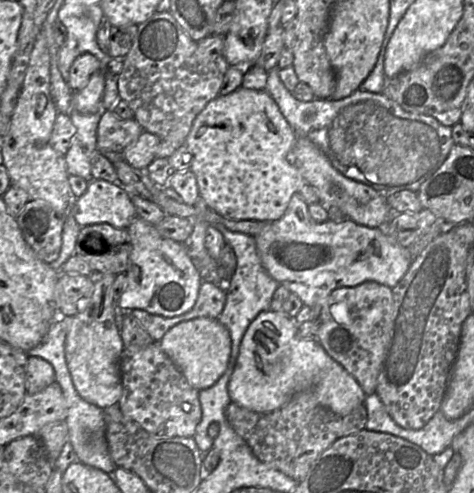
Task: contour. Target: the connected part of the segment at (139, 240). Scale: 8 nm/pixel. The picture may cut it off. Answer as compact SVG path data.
M136 216L127 228L131 252L125 272L128 283L116 306L123 313L135 309L163 317L175 317L192 309L198 298L201 276L190 259L186 246L163 238L155 226Z

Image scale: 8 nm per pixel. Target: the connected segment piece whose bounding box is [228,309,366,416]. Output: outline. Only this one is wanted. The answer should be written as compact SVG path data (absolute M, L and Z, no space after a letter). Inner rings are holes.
M261 312L247 328L239 349L235 368L228 384L232 403L258 413L268 413L284 406L301 392L313 393L323 407L335 414L345 416L364 404L366 394L358 381L322 347L318 340L302 337L293 318L283 312Z

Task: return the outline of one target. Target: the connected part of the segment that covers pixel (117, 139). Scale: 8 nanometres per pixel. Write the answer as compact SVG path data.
M107 110L98 124L97 149L121 153L142 131L143 128L134 118L121 119L113 111Z

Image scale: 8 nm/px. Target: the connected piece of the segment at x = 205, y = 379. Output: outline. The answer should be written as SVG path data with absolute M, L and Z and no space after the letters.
M200 317L180 322L172 327L159 343L163 352L196 390L200 391L213 386L228 367L231 336L219 319Z

